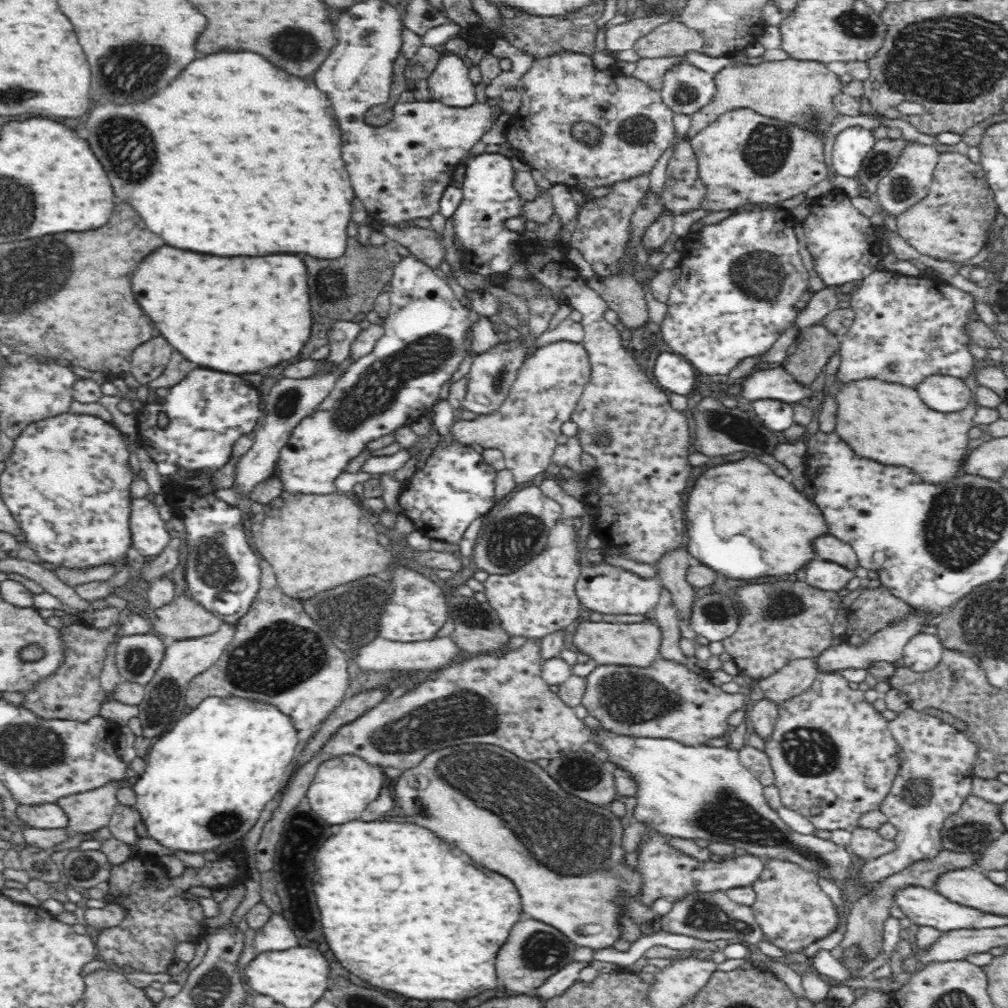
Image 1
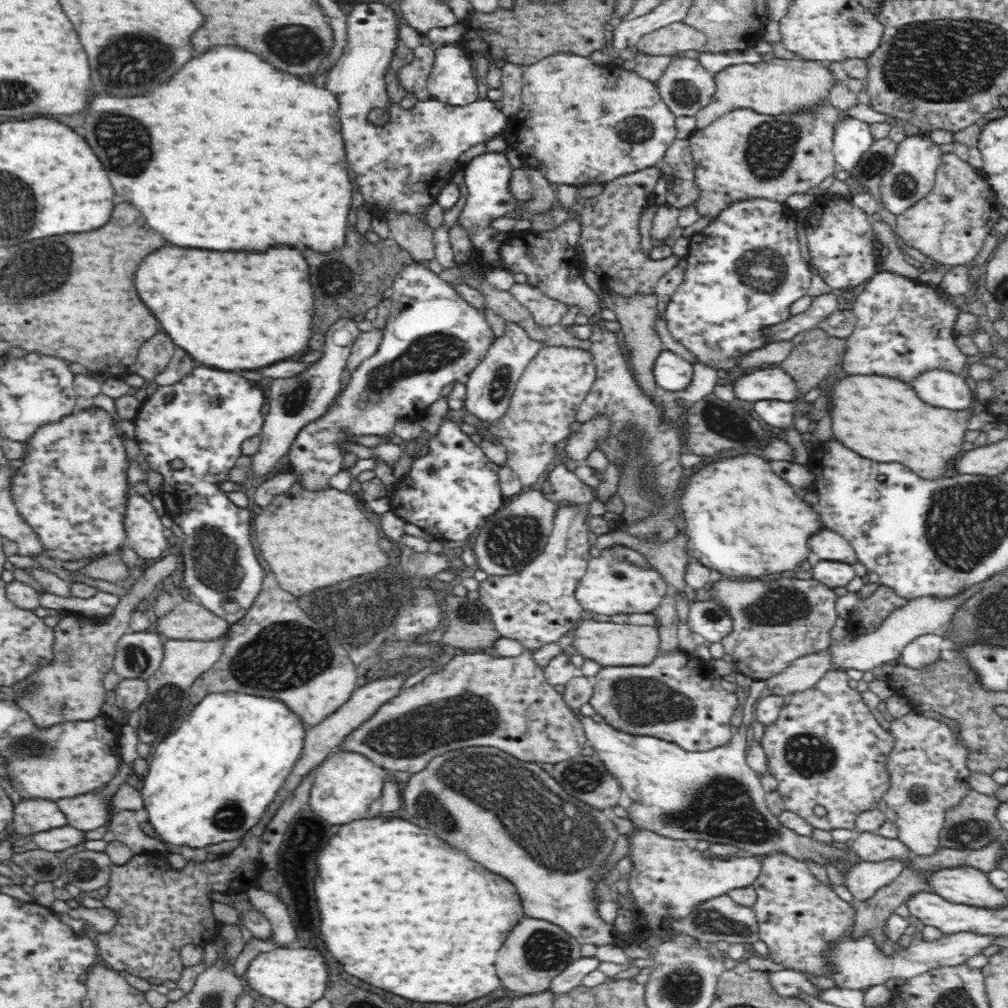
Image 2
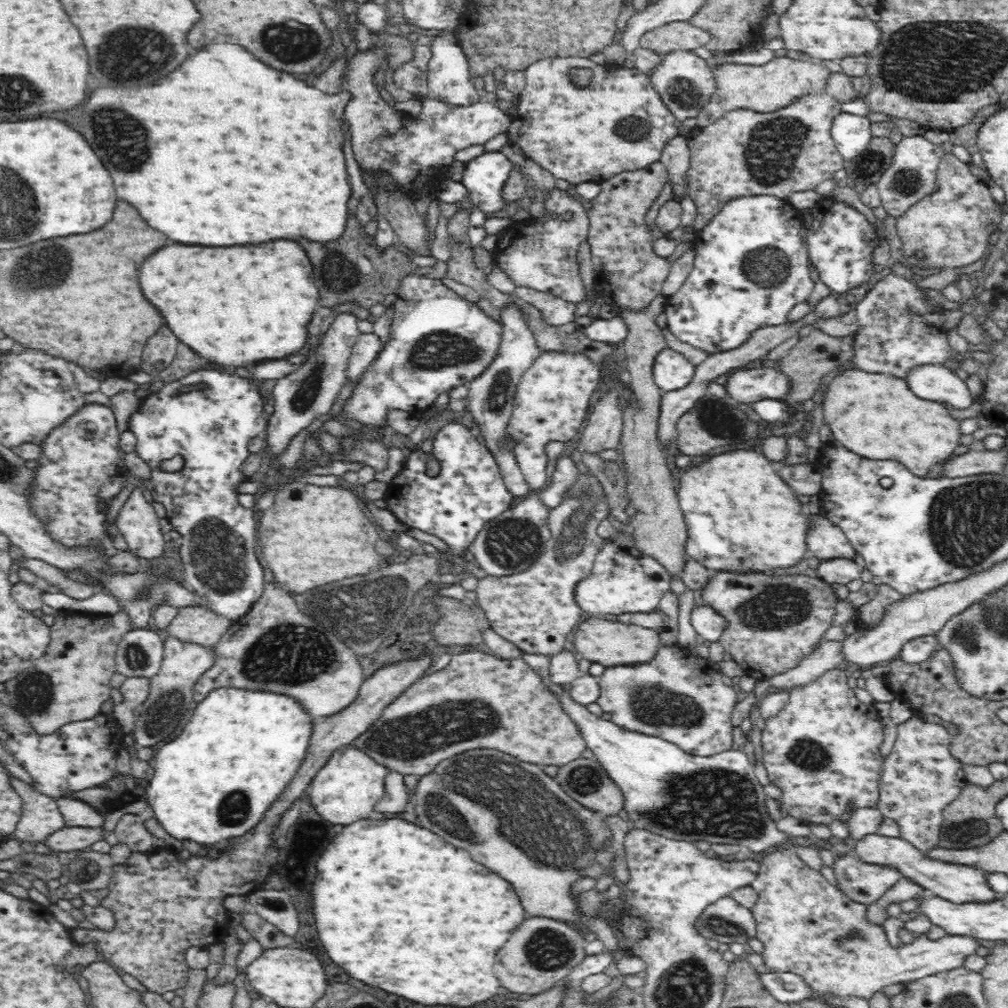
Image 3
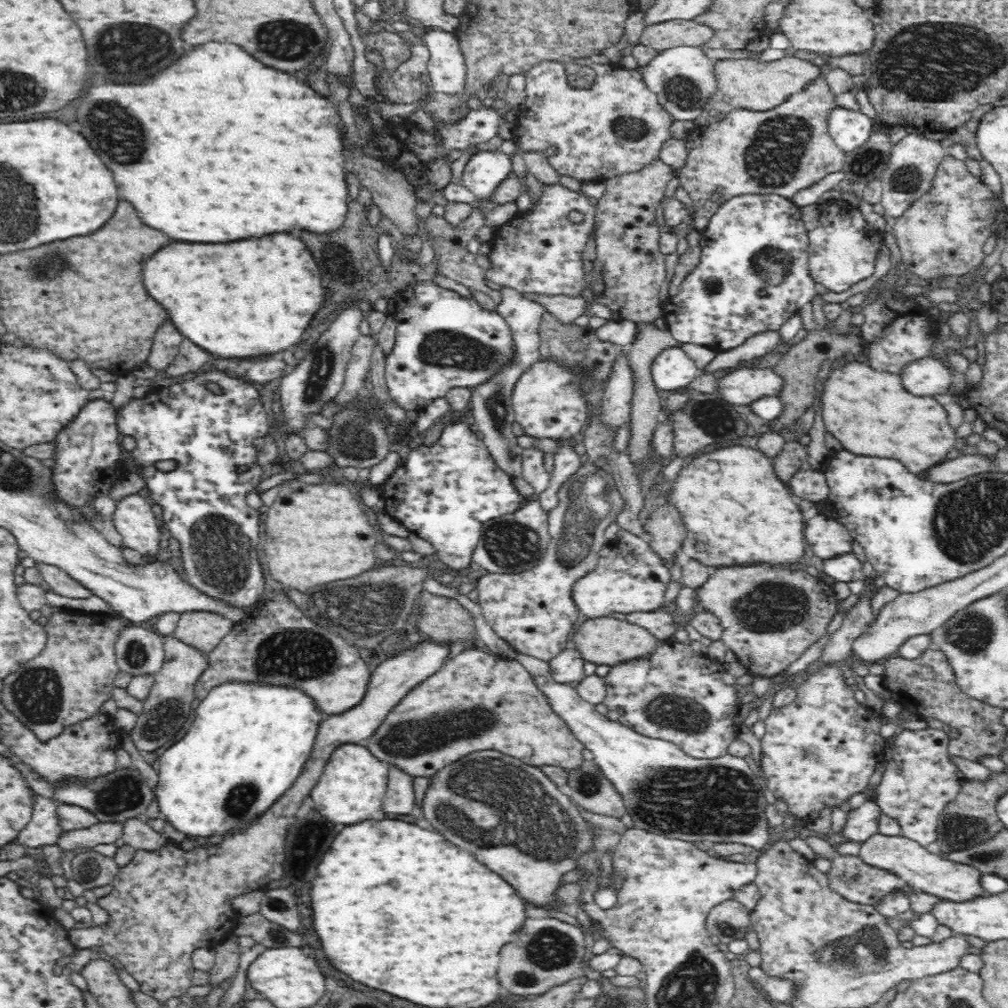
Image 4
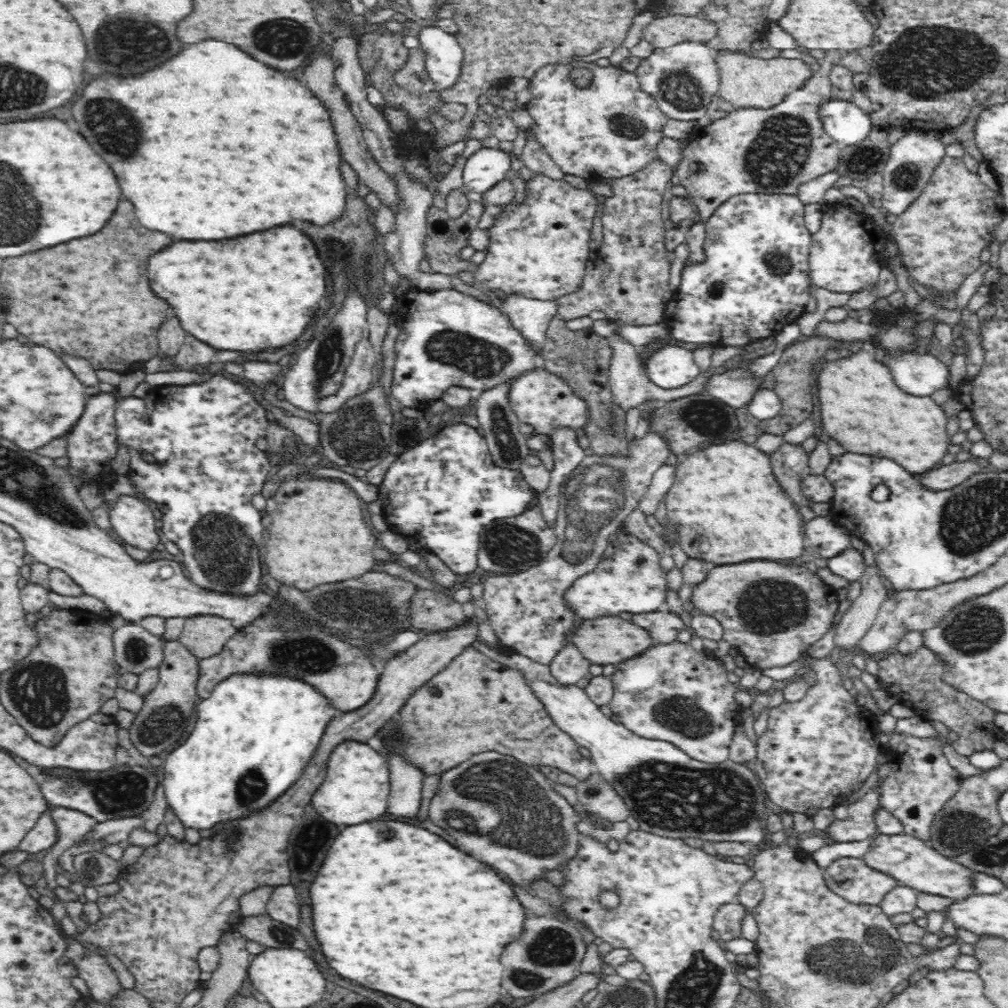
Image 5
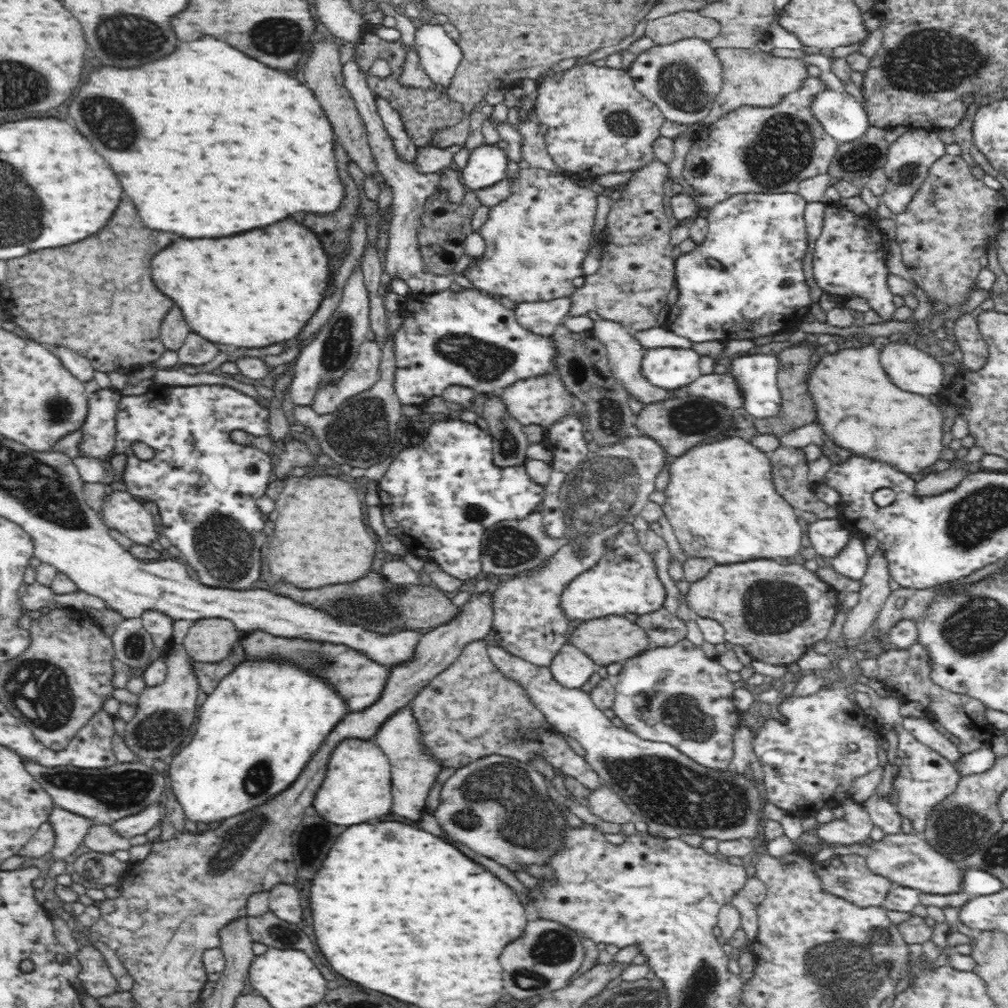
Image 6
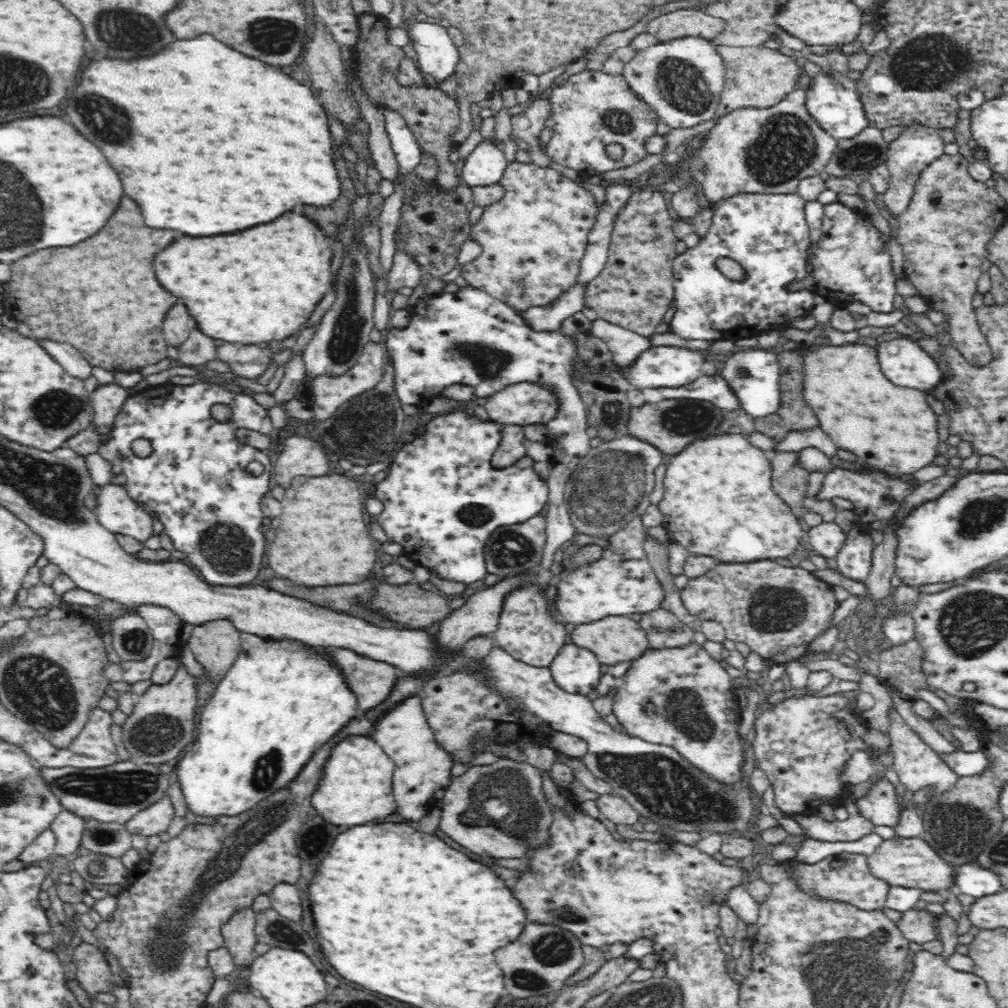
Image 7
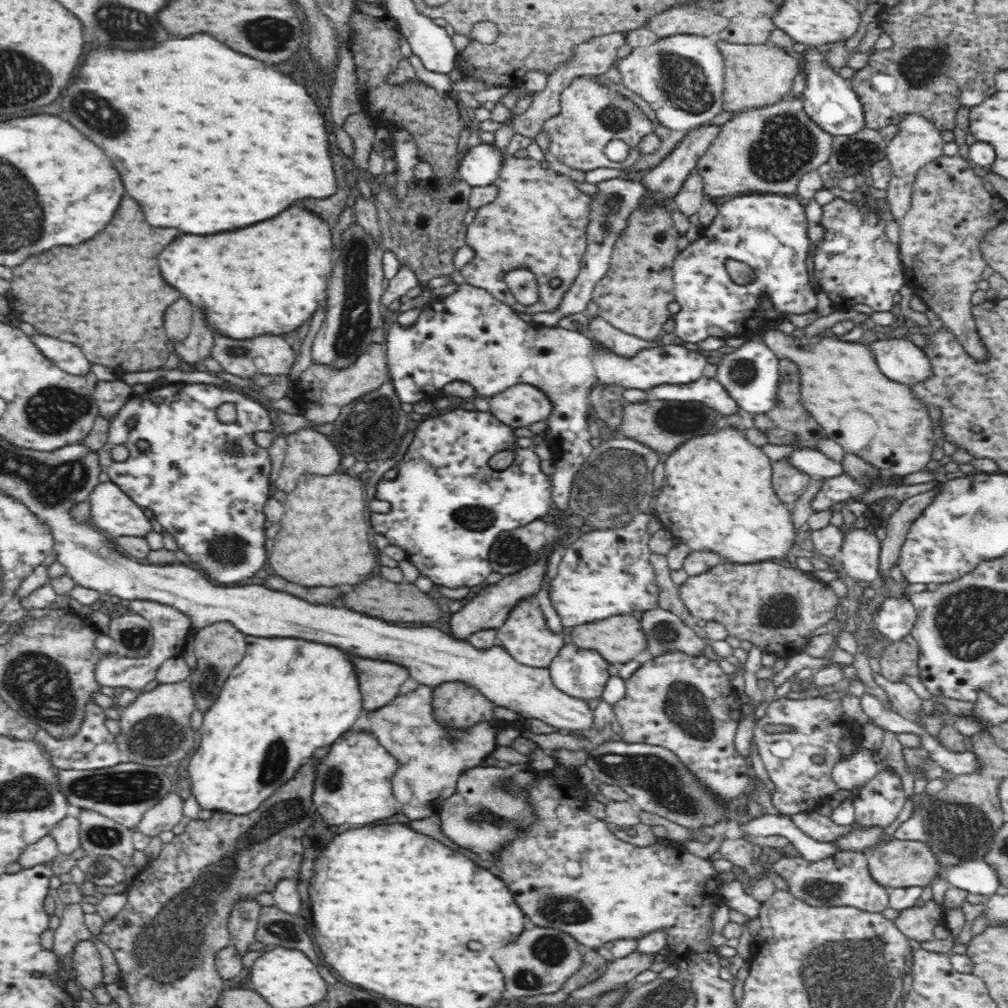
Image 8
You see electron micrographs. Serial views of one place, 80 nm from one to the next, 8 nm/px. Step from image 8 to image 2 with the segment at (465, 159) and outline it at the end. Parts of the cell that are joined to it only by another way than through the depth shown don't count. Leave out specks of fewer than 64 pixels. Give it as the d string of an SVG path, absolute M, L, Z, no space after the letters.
M488 152L476 156L462 167L464 184L468 188L468 202L457 222L468 231L470 243L474 244L474 248L482 254L484 268L486 266L490 269L503 268L501 248L504 246L505 240L510 238L510 233L506 233L504 236L492 236L492 234L500 234L500 232L491 227L491 223L497 218L506 217L508 212L516 210L516 198L509 191L513 168L504 152Z

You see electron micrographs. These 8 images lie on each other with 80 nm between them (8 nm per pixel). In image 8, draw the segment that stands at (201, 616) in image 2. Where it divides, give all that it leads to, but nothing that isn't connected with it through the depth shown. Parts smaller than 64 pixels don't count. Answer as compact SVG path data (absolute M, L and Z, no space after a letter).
M218 622L198 629L189 640L192 643L195 656L195 669L191 670L189 680L192 684L192 693L195 705L200 712L206 712L218 696L222 686L225 686L232 669L243 660L246 655L246 642L244 634L228 622Z

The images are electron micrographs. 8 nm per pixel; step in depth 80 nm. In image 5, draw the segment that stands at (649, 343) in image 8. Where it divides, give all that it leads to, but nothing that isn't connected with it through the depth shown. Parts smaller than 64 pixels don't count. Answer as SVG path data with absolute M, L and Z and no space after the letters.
M612 319L593 320L593 325L590 331L595 332L598 336L604 336L608 340L610 350L612 350L611 358L609 360L609 383L610 392L612 393L612 399L618 407L628 411L629 408L639 407L642 402L648 402L648 400L658 400L660 403L665 401L671 401L679 399L688 395L698 394L705 392L705 384L707 378L712 378L718 372L715 372L715 368L723 365L731 357L745 352L745 345L733 346L733 345L716 345L713 348L711 355L711 364L709 369L704 372L700 372L692 382L680 386L680 388L673 388L672 390L666 390L656 386L649 380L649 376L646 373L642 361L640 361L640 349L630 344L624 337L620 337L616 330L618 330L619 322L615 322Z

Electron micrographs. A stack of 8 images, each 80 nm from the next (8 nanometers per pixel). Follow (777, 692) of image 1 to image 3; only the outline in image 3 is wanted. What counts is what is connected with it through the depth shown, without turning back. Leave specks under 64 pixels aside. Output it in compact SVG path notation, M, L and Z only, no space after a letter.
M832 640L821 644L795 668L769 678L770 687L789 691L818 680L826 672L842 667L845 662L843 642Z

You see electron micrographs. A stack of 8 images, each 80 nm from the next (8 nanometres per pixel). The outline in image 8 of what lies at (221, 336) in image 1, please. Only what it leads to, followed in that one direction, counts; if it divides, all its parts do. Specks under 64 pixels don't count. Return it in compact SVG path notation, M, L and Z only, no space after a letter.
M290 206L286 212L280 212L280 216L270 218L262 224L254 224L250 228L242 228L242 230L234 230L234 232L222 232L222 234L214 234L214 236L180 236L174 240L174 244L170 244L170 248L166 248L160 256L158 256L158 264L162 270L164 280L174 286L176 290L180 290L194 306L204 308L210 328L214 326L216 332L230 336L230 338L254 338L260 334L286 334L294 328L298 328L300 324L304 324L306 320L312 318L312 314L320 308L320 302L326 300L326 292L328 292L328 282L330 282L330 274L332 274L332 236L330 236L330 228L328 224L314 212L298 208L298 206Z

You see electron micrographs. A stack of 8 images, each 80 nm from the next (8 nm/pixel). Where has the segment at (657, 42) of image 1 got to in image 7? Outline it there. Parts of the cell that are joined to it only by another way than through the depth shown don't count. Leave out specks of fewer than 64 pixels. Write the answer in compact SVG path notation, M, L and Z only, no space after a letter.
M704 8L678 9L649 21L647 32L659 41L685 36L712 40L724 30L724 19L710 16Z

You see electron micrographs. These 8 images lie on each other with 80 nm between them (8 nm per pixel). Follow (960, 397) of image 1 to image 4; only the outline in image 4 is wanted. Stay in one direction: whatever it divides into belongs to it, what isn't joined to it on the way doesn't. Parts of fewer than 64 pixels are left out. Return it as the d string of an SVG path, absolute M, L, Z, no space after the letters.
M918 359L917 363L906 363L899 372L904 388L914 396L933 397L934 394L955 392L950 370L942 364L942 359Z

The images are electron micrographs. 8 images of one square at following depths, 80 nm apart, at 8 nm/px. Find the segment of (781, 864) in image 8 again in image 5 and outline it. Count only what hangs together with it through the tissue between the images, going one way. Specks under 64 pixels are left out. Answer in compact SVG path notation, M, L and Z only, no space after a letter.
M840 857L823 870L823 876L832 892L858 905L880 905L888 892L902 885L870 868L863 858Z

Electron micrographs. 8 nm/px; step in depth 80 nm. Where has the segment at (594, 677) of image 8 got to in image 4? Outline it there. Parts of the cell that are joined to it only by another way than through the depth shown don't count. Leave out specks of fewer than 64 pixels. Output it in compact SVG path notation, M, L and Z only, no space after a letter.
M571 645L549 661L549 668L555 681L568 685L586 677L584 662L580 652Z

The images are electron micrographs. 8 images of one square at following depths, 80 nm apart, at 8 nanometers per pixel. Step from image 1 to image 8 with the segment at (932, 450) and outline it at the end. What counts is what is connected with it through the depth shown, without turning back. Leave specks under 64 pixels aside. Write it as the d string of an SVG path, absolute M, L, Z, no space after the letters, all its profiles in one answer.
M780 329L763 332L762 340L776 355L776 358L789 358L798 365L801 378L801 403L805 410L822 424L820 428L830 439L835 440L845 452L855 454L872 464L887 476L905 477L912 472L920 472L930 462L930 455L934 450L936 438L930 430L930 414L925 404L914 398L908 386L894 384L886 380L886 376L880 372L880 368L874 362L872 348L862 343L854 344L854 341L842 341L836 337L806 337L802 333L786 335Z

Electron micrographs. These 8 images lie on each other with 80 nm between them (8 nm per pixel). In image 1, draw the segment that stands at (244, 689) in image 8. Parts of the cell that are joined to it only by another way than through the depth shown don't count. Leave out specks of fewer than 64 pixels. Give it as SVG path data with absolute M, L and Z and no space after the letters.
M214 696L200 701L196 708L193 708L190 713L186 714L166 733L160 736L159 740L147 752L146 770L140 776L137 776L131 783L135 792L135 809L142 814L144 824L148 826L148 834L152 839L157 840L158 844L166 848L176 848L176 850L186 850L190 854L198 852L202 854L202 850L212 850L220 844L228 844L246 834L256 824L260 812L264 810L264 806L276 796L276 793L281 790L280 784L284 784L286 778L286 768L295 760L299 746L298 732L294 726L291 726L290 718L282 714L276 707L266 703L256 703L254 700L244 699L219 699Z

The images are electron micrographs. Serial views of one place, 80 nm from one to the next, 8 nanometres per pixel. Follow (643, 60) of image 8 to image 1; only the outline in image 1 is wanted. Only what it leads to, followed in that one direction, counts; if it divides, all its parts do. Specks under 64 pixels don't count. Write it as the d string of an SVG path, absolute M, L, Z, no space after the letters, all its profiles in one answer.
M682 61L665 72L659 93L674 114L692 115L710 104L716 92L714 78L714 74Z

